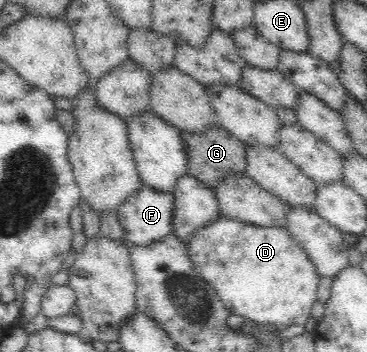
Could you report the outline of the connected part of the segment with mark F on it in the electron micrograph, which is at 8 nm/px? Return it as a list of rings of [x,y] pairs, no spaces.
[[[142,185],[118,207],[124,238],[131,245],[143,247],[173,234],[173,210],[173,193],[157,192]]]

